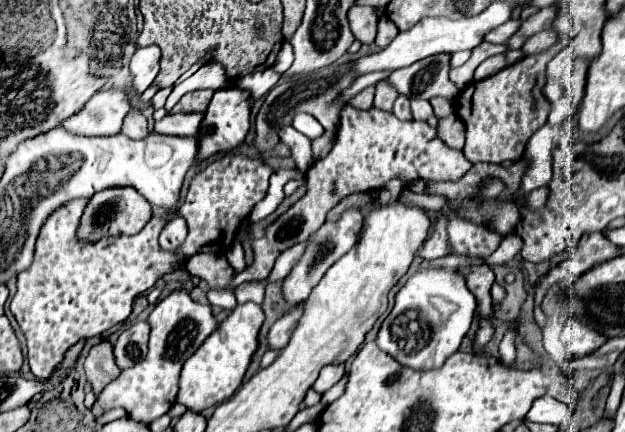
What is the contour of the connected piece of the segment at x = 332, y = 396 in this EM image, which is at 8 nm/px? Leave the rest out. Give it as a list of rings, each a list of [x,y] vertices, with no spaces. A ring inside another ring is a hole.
[[[345,373],[339,382],[337,382],[331,389],[322,395],[321,401],[323,405],[329,405],[343,394],[346,382],[348,380],[348,375],[349,373]]]

